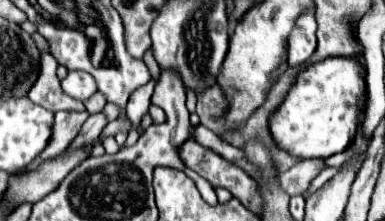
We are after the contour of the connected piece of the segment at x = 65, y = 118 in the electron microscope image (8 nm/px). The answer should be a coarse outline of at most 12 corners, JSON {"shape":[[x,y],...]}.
{"shape":[[56,112],[46,150],[26,170],[68,148],[90,114]]}

